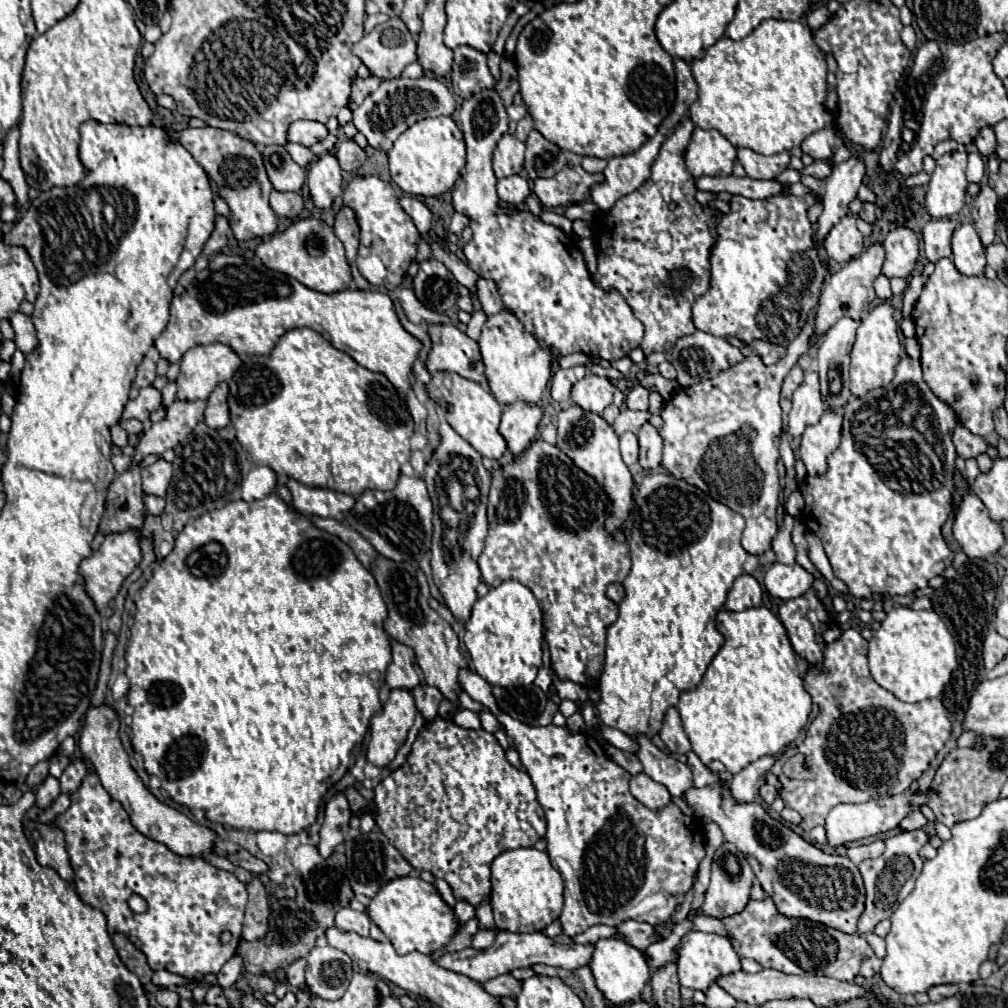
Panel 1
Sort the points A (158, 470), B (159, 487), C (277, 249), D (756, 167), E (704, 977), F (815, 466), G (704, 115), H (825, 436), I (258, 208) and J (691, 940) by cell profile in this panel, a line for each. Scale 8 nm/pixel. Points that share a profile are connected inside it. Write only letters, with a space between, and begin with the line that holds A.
A B
C
D
E J
F H
G
I

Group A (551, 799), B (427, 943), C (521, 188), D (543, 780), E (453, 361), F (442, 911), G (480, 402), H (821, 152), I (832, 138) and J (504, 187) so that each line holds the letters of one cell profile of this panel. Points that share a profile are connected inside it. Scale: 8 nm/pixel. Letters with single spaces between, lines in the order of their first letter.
A D
B F
C J
E
G
H I

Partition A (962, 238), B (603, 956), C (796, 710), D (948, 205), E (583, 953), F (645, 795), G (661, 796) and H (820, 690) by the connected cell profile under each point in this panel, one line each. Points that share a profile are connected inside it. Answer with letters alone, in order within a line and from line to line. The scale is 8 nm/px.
A
B
C
D
E
F G
H

